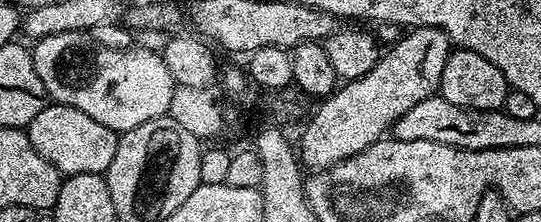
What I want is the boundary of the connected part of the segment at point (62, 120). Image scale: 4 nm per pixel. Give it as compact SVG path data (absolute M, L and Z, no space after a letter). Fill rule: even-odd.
M49 102L42 113L38 113L38 117L28 123L26 130L30 145L34 145L34 149L38 149L38 153L42 153L42 157L46 157L46 161L57 167L64 177L82 173L104 175L118 149L117 132L68 103Z

